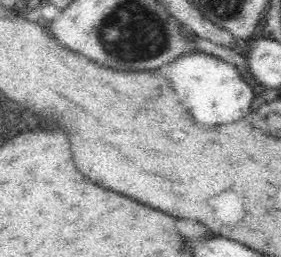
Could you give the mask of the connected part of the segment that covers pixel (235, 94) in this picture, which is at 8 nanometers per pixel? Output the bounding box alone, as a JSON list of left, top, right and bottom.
[169,51,254,127]

